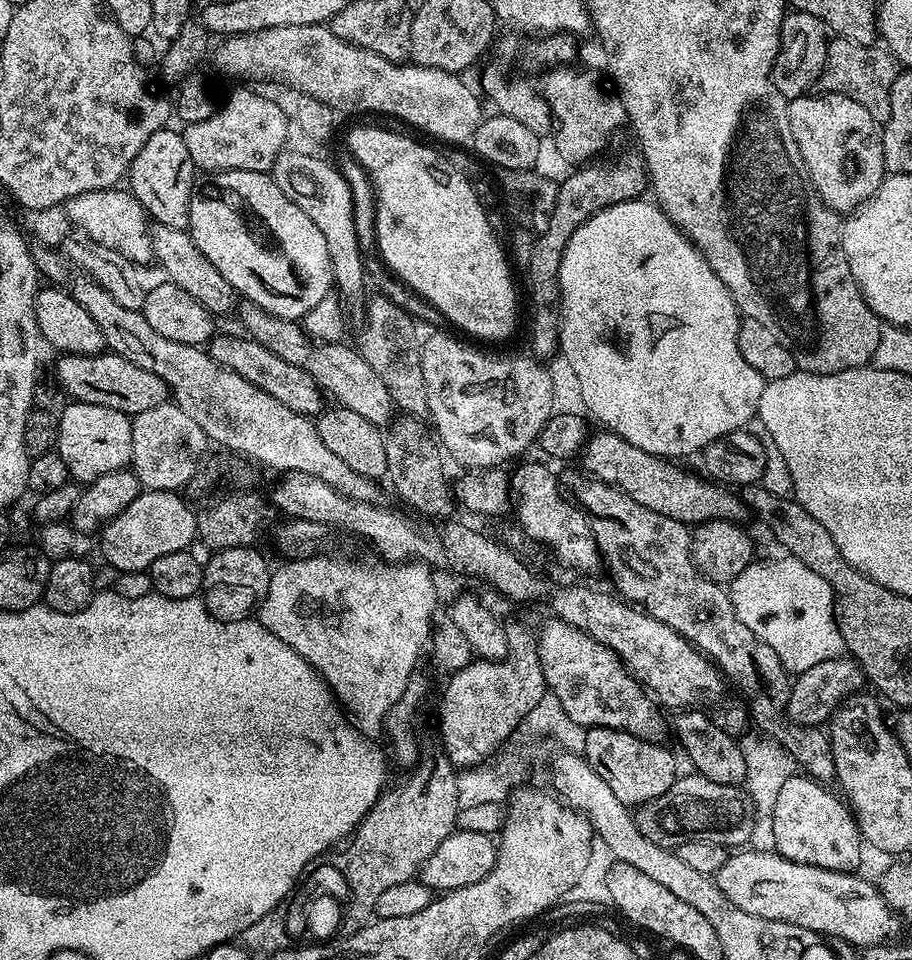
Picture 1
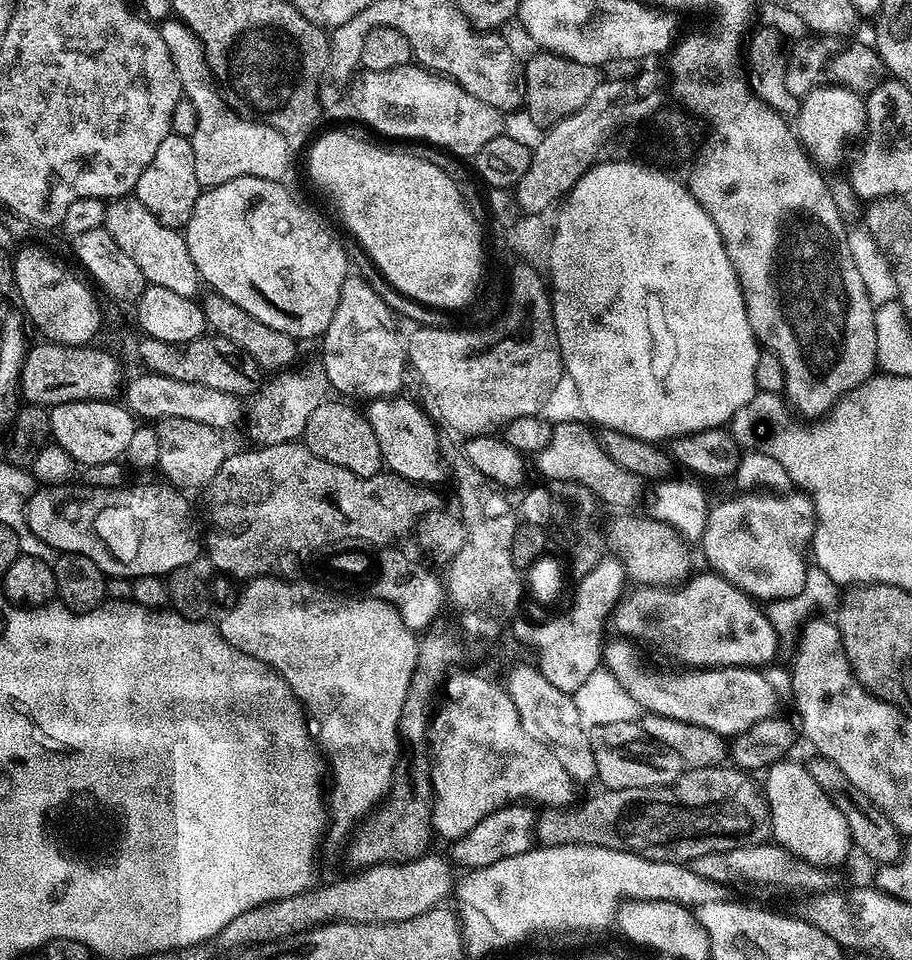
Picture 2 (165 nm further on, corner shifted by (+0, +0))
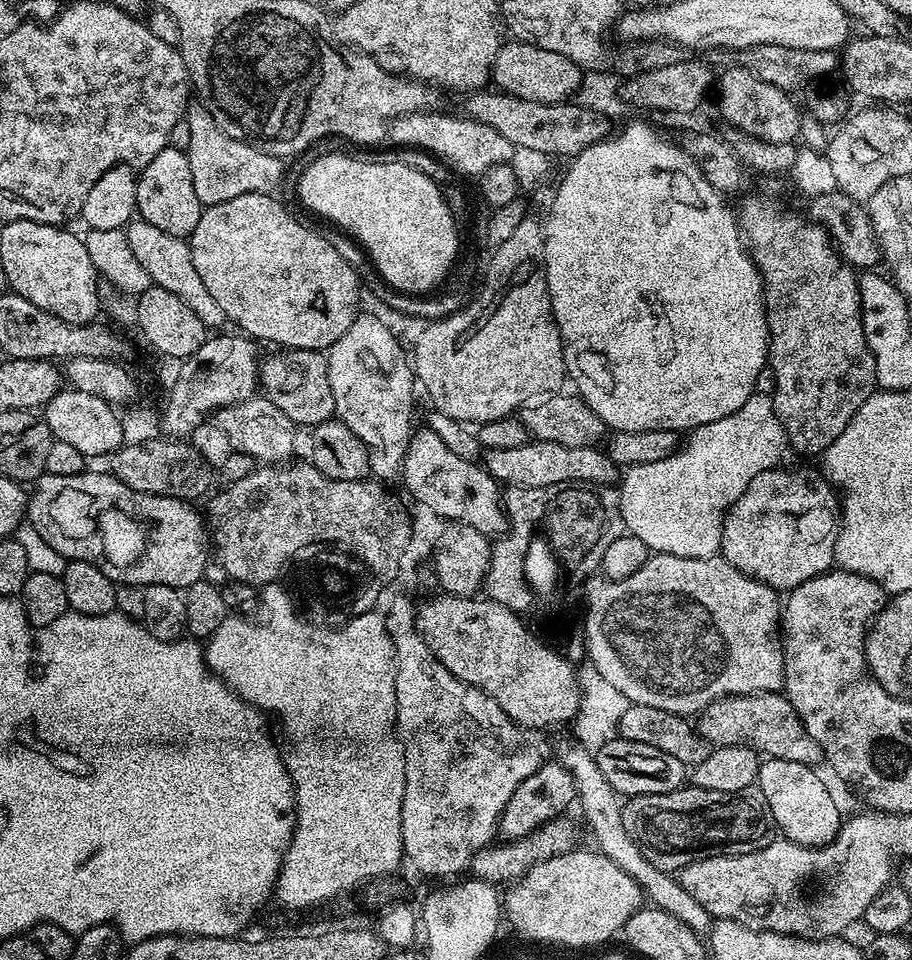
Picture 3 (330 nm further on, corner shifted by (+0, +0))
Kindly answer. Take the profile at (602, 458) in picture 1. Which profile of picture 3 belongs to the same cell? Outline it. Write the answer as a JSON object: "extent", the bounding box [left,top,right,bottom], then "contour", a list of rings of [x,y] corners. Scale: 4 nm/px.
{"extent":[482,439,618,488],"contour":[[[533,439],[526,446],[518,446],[515,450],[485,451],[482,464],[487,468],[488,473],[504,486],[545,488],[555,484],[570,483],[612,486],[618,480],[618,465],[611,460],[607,451],[599,447],[562,446],[558,442],[538,439]]]}

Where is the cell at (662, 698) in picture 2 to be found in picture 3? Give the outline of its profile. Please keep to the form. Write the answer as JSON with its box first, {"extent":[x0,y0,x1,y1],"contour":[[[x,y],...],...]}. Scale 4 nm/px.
{"extent":[698,692,822,766],"contour":[[[755,692],[749,696],[721,696],[699,713],[698,730],[713,746],[747,744],[757,753],[774,760],[802,762],[809,766],[821,763],[822,753],[818,742],[810,738],[800,721],[800,715],[780,692]]]}

